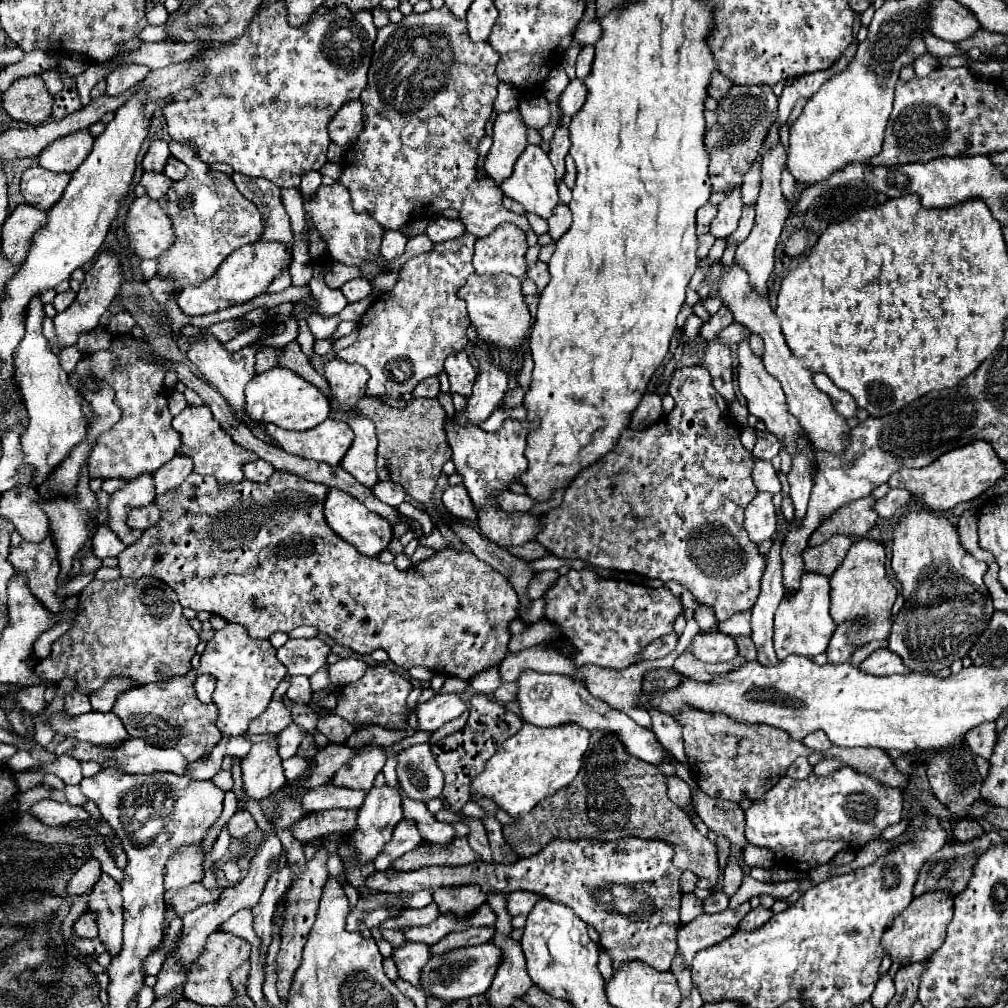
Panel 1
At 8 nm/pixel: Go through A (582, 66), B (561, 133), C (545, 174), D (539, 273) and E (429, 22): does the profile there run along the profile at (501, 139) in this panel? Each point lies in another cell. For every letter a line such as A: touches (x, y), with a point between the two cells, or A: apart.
A: apart
B: apart
C: touches (513, 165)
D: apart
E: touches (494, 180)

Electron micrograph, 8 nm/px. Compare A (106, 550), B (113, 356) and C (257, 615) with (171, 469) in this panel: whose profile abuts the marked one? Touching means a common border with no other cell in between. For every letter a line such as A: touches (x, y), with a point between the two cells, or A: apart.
A: apart
B: touches (164, 464)
C: touches (177, 485)

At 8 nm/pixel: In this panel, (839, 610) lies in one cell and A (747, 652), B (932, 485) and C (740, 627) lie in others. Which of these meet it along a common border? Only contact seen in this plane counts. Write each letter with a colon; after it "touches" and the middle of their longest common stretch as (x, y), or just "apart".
A: apart
B: apart
C: apart

